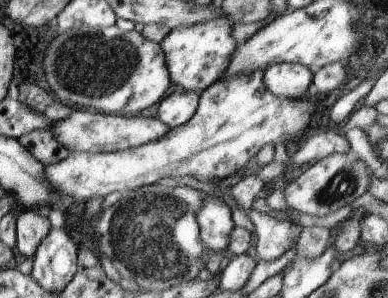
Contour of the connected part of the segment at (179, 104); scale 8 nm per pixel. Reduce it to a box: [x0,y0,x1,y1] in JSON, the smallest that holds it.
[157,91,199,129]

